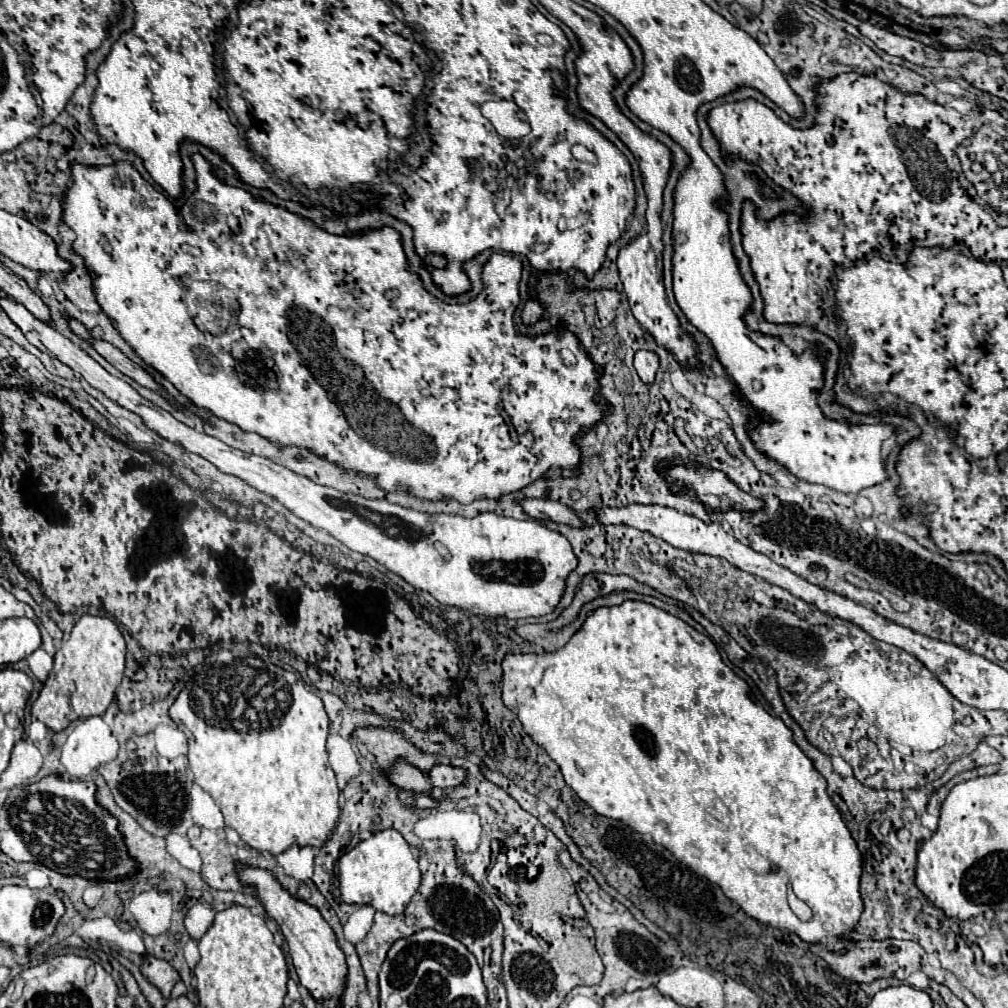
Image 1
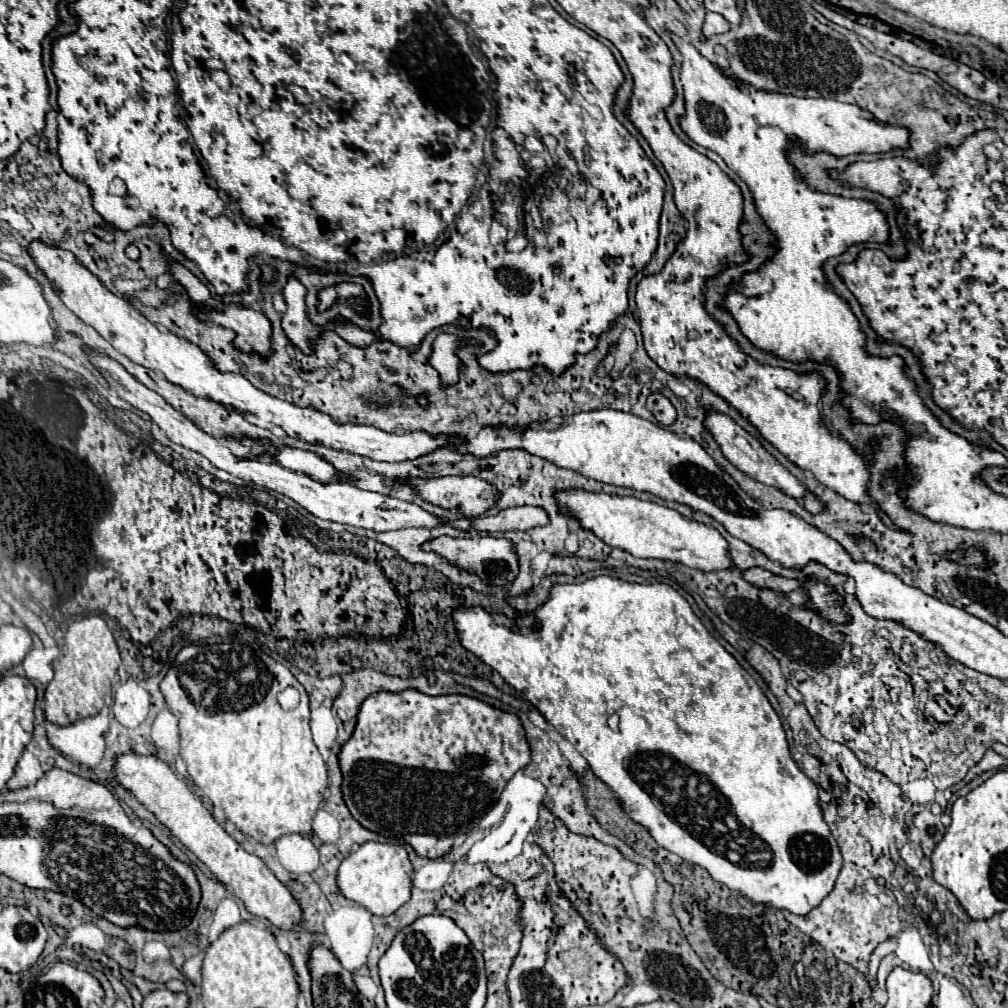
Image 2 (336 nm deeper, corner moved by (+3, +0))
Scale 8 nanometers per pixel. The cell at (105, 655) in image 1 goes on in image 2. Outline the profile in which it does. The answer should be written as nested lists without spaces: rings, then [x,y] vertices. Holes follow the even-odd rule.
[[[87,615],[69,625],[61,655],[53,663],[55,677],[45,689],[45,719],[53,725],[71,725],[79,719],[97,715],[105,697],[111,691],[111,683],[117,679],[117,667],[121,663],[117,643],[107,623],[99,615]]]

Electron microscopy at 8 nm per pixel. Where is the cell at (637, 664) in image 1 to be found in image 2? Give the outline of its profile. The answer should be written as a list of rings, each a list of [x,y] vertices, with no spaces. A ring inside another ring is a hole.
[[[593,577],[587,579],[585,583],[555,585],[551,589],[549,601],[541,609],[527,613],[519,619],[507,619],[505,615],[491,615],[481,607],[457,609],[453,613],[453,619],[463,647],[467,647],[483,663],[495,669],[505,679],[507,685],[523,693],[539,709],[543,717],[547,715],[545,717],[547,723],[551,723],[557,729],[557,733],[565,737],[587,759],[593,775],[615,791],[625,815],[631,821],[643,825],[659,847],[679,855],[683,861],[691,865],[703,867],[717,883],[727,885],[731,891],[739,891],[743,897],[755,903],[761,903],[765,907],[785,909],[799,917],[807,917],[833,891],[841,871],[841,851],[829,831],[829,825],[823,819],[817,783],[809,779],[793,761],[781,719],[769,705],[767,697],[763,695],[755,679],[735,661],[733,655],[729,655],[721,647],[721,643],[705,629],[701,619],[693,613],[687,599],[679,595],[671,585],[665,583],[639,585],[613,577]],[[611,713],[617,713],[621,717],[619,733],[607,727],[607,717]]]

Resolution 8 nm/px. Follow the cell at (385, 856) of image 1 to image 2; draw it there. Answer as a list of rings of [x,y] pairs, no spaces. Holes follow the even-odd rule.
[[[367,841],[343,859],[336,880],[349,901],[363,905],[373,915],[391,915],[411,899],[411,877],[413,865],[403,845]]]

